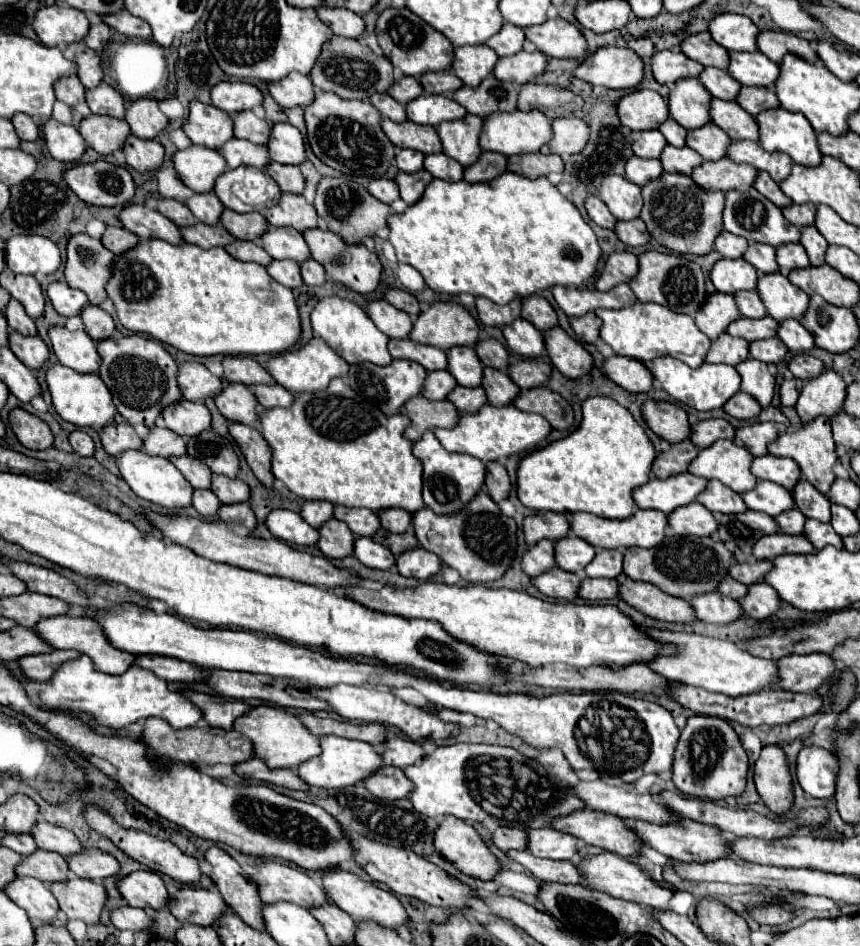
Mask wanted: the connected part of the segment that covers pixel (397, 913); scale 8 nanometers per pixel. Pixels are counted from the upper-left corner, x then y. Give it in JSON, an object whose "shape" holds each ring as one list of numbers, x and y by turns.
{"shape":[[327,870,327,872,323,872,321,888,353,920,375,920,375,922,379,922,381,926,387,926,387,928,405,926,409,922,405,908,401,906,401,902,391,892,385,892,385,890,377,888,375,884,361,882,361,878,351,874,351,872,343,872,343,870]]}

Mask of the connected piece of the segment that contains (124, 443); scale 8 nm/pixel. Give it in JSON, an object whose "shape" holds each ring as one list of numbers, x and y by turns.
{"shape":[[127,422,107,424,99,432,99,438,101,438,105,452,111,454,111,456,119,456,123,450,131,450,131,448,141,450,141,446,143,446,143,440,137,436,133,426,129,426]]}

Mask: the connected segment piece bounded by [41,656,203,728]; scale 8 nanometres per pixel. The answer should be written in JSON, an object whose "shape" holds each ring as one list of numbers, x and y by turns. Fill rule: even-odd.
{"shape":[[81,656,75,662,65,662,51,678,51,684,43,686,41,702,43,706,49,708,91,712,99,724,111,728,125,728,137,720,145,720,151,716,165,718,167,722,175,724,175,728,189,728,197,726,203,718,201,710,193,702,189,702,187,696,183,696,177,690,171,690,169,682,155,676,151,670,145,670,141,666,131,666,127,674,111,676,95,670,89,656]]}

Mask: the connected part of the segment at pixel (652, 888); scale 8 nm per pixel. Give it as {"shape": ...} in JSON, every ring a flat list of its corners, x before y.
{"shape":[[603,852,599,856,583,858,579,862,579,870,583,870,589,888,603,890,607,894,615,894,615,898,627,898,629,902,639,902,639,904,643,904,647,908,653,908,653,910,669,910,669,900,673,898,673,890,657,884,647,872,643,872,639,866,625,860,623,856]]}

